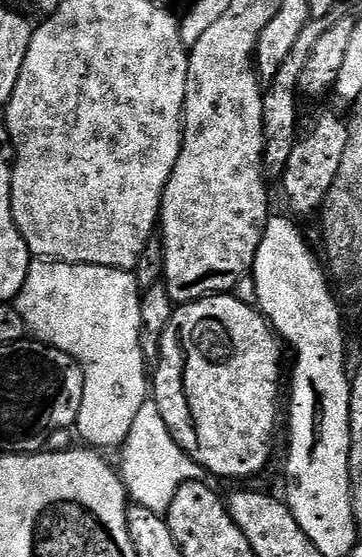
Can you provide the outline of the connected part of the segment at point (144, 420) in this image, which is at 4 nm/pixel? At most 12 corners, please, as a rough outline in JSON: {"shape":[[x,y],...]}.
{"shape":[[143,402],[119,455],[128,499],[168,513],[205,469]]}

